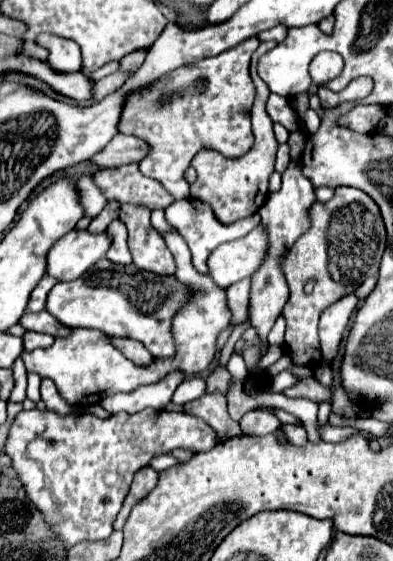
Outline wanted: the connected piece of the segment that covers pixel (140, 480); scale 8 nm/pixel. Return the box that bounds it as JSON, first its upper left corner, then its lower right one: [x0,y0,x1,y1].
[115,467,159,529]

